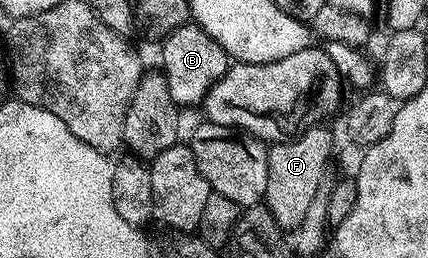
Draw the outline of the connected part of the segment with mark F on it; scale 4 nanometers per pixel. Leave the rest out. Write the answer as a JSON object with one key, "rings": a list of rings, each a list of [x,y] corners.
{"rings":[[[321,123],[310,125],[300,133],[268,146],[267,191],[263,204],[272,211],[283,230],[300,230],[311,203],[318,200],[320,193],[317,192],[321,189],[321,180],[333,153],[333,133],[323,126]]]}

